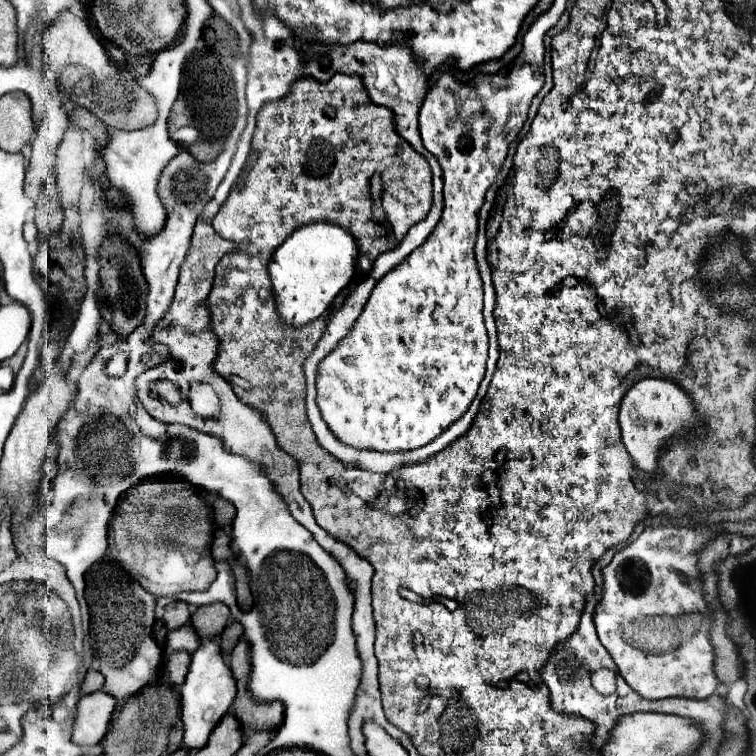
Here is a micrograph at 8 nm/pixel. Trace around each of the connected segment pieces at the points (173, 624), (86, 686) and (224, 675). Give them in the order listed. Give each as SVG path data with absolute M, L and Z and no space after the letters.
M172 602L164 608L164 624L168 630L178 630L190 622L190 610L184 602Z
M88 670L86 678L84 678L84 682L82 682L82 692L84 692L84 694L92 694L92 692L100 690L102 684L104 684L102 674L96 672L96 670Z
M204 642L194 654L186 674L184 684L180 686L180 704L182 704L182 724L184 724L184 738L182 746L186 750L198 750L208 742L212 728L222 720L222 716L230 710L232 700L236 696L236 684L230 676L230 668L220 654L216 642Z

